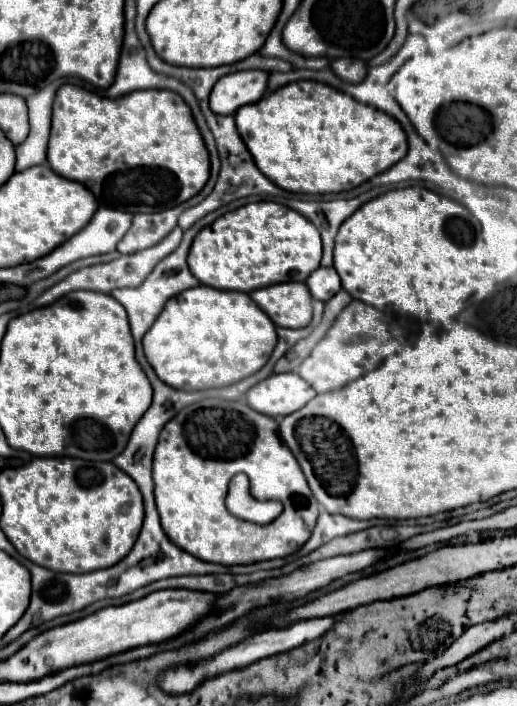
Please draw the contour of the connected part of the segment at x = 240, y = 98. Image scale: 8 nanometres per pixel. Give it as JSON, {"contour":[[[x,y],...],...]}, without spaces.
{"contour":[[[244,70],[222,76],[210,94],[210,110],[222,116],[234,114],[242,104],[258,102],[268,86],[268,72]]]}

